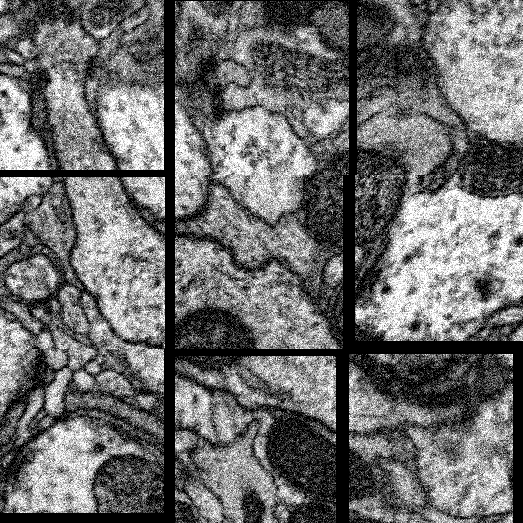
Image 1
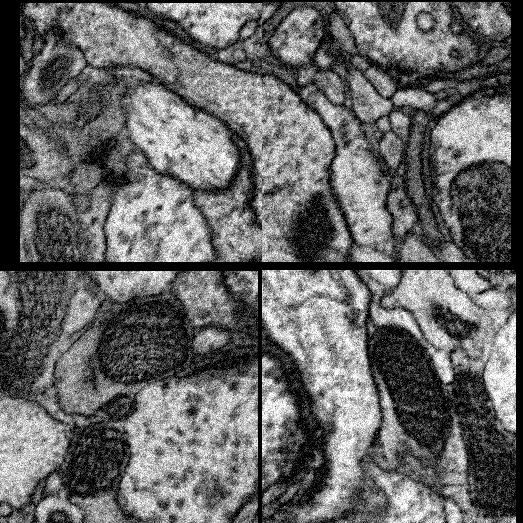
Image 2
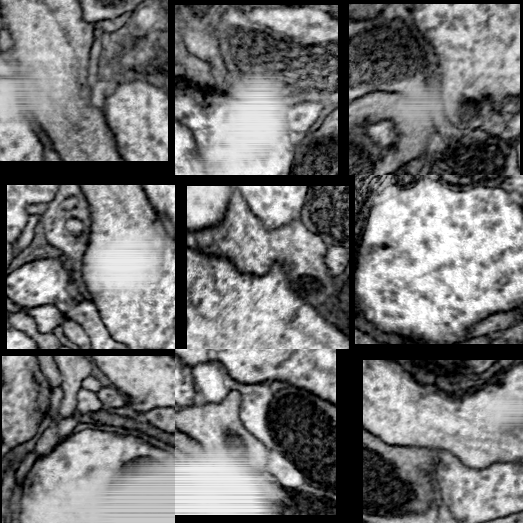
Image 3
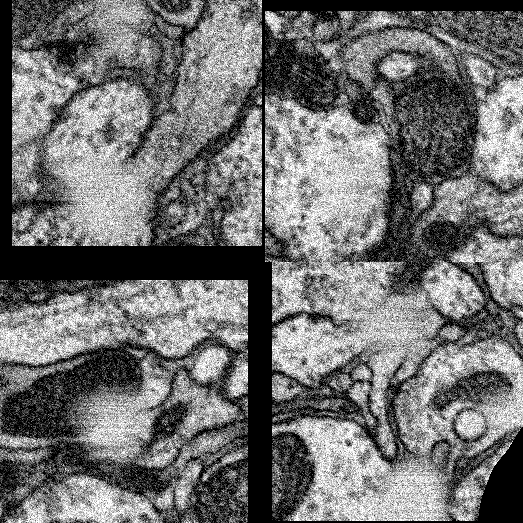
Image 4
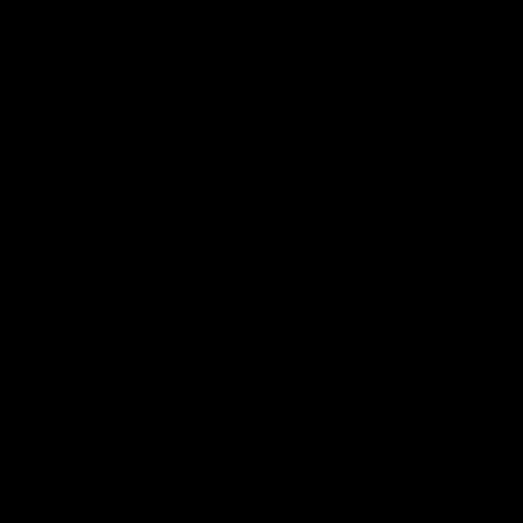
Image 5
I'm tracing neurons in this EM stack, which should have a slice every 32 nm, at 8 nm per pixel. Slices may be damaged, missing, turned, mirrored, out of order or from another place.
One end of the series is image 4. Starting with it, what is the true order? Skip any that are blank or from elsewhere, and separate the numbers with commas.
4, 3, 2, 1

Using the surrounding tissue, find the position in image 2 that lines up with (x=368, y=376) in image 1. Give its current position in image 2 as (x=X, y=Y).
(x=317, y=402)

